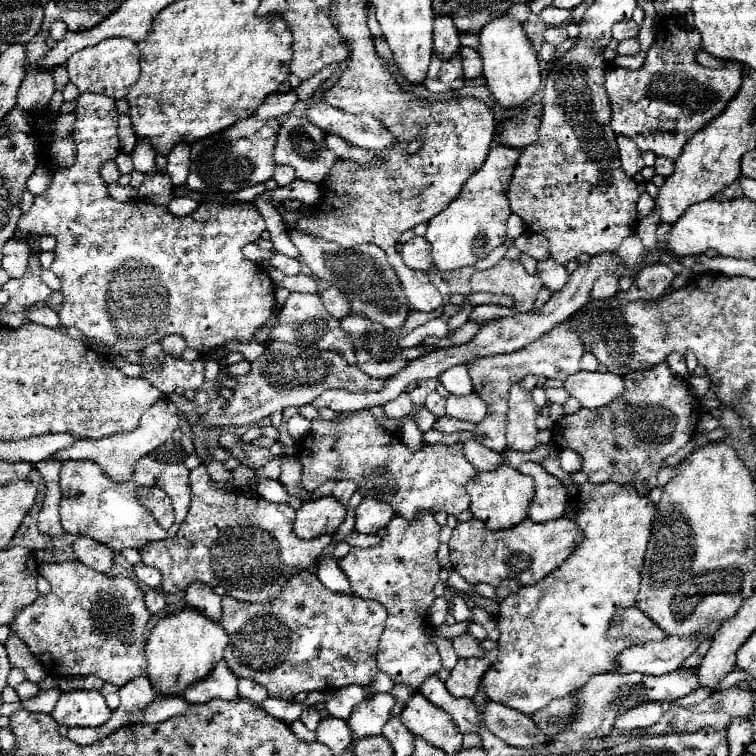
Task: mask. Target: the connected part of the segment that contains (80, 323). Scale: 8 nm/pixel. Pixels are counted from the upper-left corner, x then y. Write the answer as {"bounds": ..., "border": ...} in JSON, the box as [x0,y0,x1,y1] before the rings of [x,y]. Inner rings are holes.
{"bounds":[2,93,274,355],"border":[[[94,93],[94,153],[90,153],[90,159],[86,161],[76,161],[72,167],[66,167],[66,169],[56,169],[52,167],[54,175],[52,175],[52,183],[50,187],[42,193],[42,195],[36,195],[34,199],[34,205],[30,207],[30,211],[26,213],[26,217],[22,217],[18,221],[18,231],[16,231],[16,237],[10,239],[4,247],[2,247],[2,267],[8,271],[8,274],[12,278],[19,278],[26,272],[28,268],[28,259],[30,255],[29,242],[22,239],[24,233],[40,233],[40,235],[52,235],[56,239],[56,249],[54,249],[54,263],[52,263],[52,271],[60,277],[62,281],[62,293],[64,293],[64,303],[62,303],[62,309],[58,313],[60,317],[60,323],[62,327],[76,327],[80,329],[86,337],[106,345],[108,353],[112,355],[124,355],[128,351],[142,351],[144,347],[152,345],[152,343],[160,343],[166,335],[180,335],[188,347],[196,349],[198,353],[206,353],[210,349],[216,349],[216,347],[222,347],[226,341],[232,341],[232,339],[240,339],[240,341],[250,341],[254,339],[254,331],[264,325],[270,315],[274,313],[274,283],[270,281],[268,273],[264,269],[260,269],[256,263],[248,261],[244,255],[242,255],[242,247],[248,245],[248,243],[254,243],[256,239],[260,239],[260,233],[266,229],[264,225],[264,219],[262,215],[258,213],[256,205],[252,203],[240,203],[240,207],[212,207],[212,203],[200,203],[200,207],[186,215],[186,217],[176,217],[168,211],[168,207],[164,205],[154,205],[154,203],[148,203],[148,201],[142,201],[142,199],[136,199],[136,201],[128,201],[128,203],[120,203],[116,199],[112,199],[106,191],[106,183],[102,181],[100,177],[100,167],[104,161],[110,161],[116,157],[118,149],[120,149],[120,143],[118,143],[118,137],[116,137],[116,127],[118,127],[118,111],[116,111],[116,105],[114,105],[114,99],[112,97],[106,97],[102,93]]]}

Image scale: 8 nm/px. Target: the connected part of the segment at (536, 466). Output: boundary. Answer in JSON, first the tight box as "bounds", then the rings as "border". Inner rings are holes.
{"bounds":[518,463,568,523],"border":[[[524,463],[518,469],[524,475],[530,475],[536,483],[536,497],[530,505],[530,519],[534,523],[548,523],[554,519],[560,519],[564,515],[566,509],[566,501],[568,501],[568,493],[564,483],[560,483],[560,479],[552,477],[540,463]]]}

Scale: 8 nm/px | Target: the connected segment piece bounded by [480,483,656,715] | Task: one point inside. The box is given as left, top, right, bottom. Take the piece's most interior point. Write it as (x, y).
(552, 640)

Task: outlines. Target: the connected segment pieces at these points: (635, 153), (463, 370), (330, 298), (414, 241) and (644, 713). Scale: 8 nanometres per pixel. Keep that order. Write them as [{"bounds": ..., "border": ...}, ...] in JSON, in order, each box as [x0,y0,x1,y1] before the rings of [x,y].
[{"bounds":[616,135,644,175],"border":[[[616,135],[618,141],[618,153],[620,153],[620,161],[622,161],[622,169],[628,175],[636,175],[642,171],[644,161],[642,161],[642,151],[636,147],[636,143],[632,143],[632,139],[628,137],[620,137]]]},{"bounds":[438,365,472,395],"border":[[[456,365],[456,367],[450,367],[446,369],[438,381],[446,387],[448,393],[452,395],[468,395],[472,393],[472,383],[470,383],[470,377],[468,377],[468,367],[466,365]]]},{"bounds":[320,285,350,319],"border":[[[330,285],[326,291],[320,293],[320,297],[322,297],[328,313],[336,319],[342,319],[350,311],[350,301],[346,299],[346,295],[336,285]]]},{"bounds":[402,237,432,271],"border":[[[412,237],[402,245],[402,257],[408,267],[430,271],[432,269],[432,257],[428,253],[428,241],[424,237]]]},{"bounds":[614,703,664,731],"border":[[[642,703],[634,709],[628,709],[624,715],[620,715],[614,723],[614,729],[618,729],[618,731],[648,729],[650,725],[658,723],[662,715],[664,715],[662,703]]]}]

